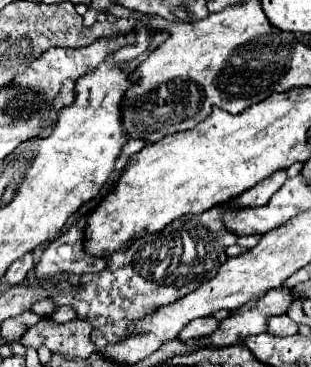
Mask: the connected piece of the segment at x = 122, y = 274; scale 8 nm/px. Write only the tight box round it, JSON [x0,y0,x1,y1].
[38,169,286,351]

